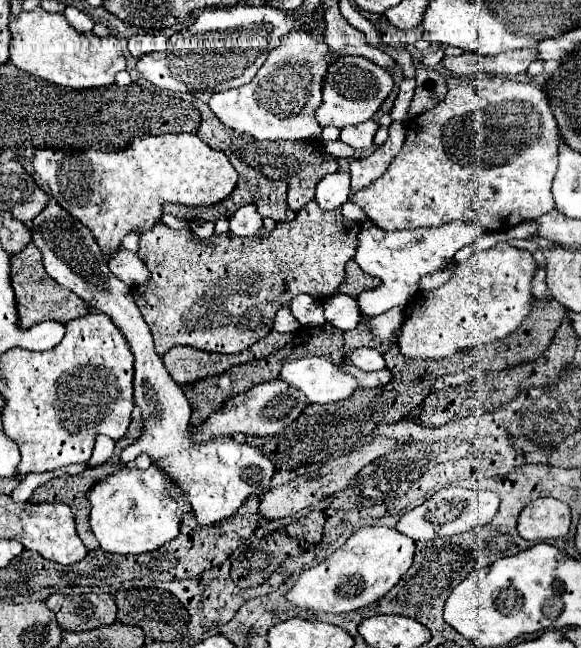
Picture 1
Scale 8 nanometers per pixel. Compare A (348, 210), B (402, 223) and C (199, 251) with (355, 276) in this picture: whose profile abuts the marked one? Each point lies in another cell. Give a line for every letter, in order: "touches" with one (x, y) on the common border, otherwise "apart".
A: apart
B: apart
C: touches (344, 276)

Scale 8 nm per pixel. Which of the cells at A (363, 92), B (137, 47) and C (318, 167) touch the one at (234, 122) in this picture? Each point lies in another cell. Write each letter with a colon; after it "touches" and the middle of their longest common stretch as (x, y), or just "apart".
A: touches (321, 92)
B: apart
C: touches (295, 140)

